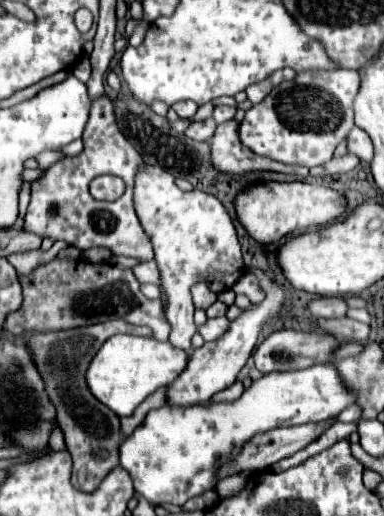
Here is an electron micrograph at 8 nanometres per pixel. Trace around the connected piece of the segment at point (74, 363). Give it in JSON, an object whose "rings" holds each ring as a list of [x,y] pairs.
{"rings":[[[103,322],[97,326],[85,326],[81,330],[63,330],[55,334],[31,334],[33,350],[37,350],[37,362],[41,362],[41,374],[49,382],[49,398],[57,402],[57,418],[61,418],[61,430],[65,434],[67,450],[73,458],[73,476],[71,484],[81,492],[95,492],[101,480],[119,464],[119,446],[123,442],[121,426],[117,414],[109,412],[107,406],[101,406],[85,386],[85,370],[99,350],[99,346],[113,334],[137,334],[151,336],[149,326],[133,326],[127,322]]]}

